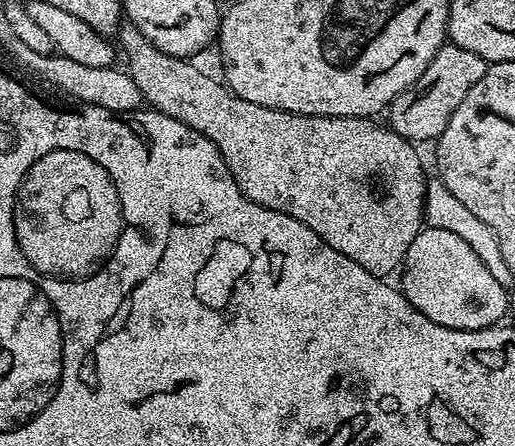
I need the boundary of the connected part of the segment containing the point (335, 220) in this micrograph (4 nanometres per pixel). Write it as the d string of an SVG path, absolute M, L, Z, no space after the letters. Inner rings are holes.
M122 23L115 33L115 40L120 51L121 48L125 51L125 60L129 63L127 71L135 82L135 86L139 86L142 101L152 111L167 114L171 118L191 126L191 130L199 130L199 134L203 134L211 142L215 142L219 154L223 158L223 162L227 162L239 190L243 190L243 194L247 198L251 198L251 202L259 202L259 206L267 206L267 210L279 210L279 214L287 214L291 218L303 222L303 226L311 226L311 230L315 230L315 234L319 234L319 238L323 238L323 242L327 242L327 246L331 246L331 250L339 250L339 254L347 254L347 258L351 258L351 262L359 262L359 266L363 266L363 270L367 270L371 274L389 278L392 277L393 271L396 273L402 267L411 242L415 242L415 234L419 234L426 223L425 193L427 191L427 179L425 180L425 168L421 165L420 154L413 149L416 147L410 141L404 140L398 132L393 131L384 123L381 123L382 125L376 124L378 121L373 118L363 116L304 116L303 114L259 106L255 102L247 102L229 91L228 87L218 77L217 81L215 77L208 76L203 69L196 68L193 65L196 63L192 59L163 54L163 50L155 47L151 40L147 38L147 34L143 34L143 30L139 30L139 26L134 24ZM373 184L381 184L381 189L376 192L373 189Z

